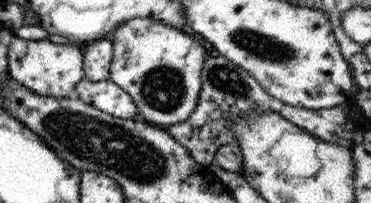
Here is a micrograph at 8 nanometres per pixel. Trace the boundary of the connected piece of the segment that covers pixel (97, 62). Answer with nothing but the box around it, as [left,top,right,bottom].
[82,37,112,81]

